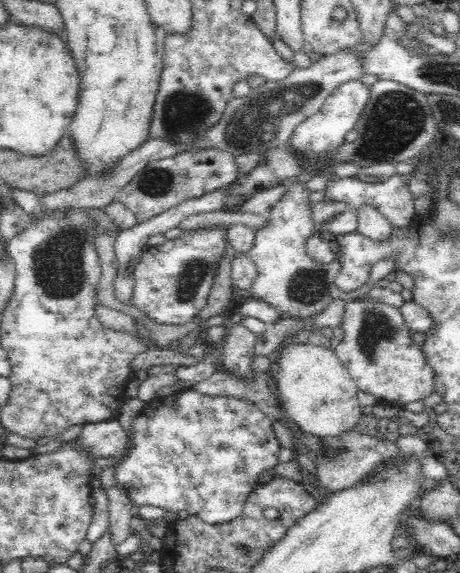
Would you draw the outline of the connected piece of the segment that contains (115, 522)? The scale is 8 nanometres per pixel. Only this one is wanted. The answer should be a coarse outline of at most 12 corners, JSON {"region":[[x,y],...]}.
{"region":[[117,485],[106,491],[114,547],[131,533],[133,503]]}

